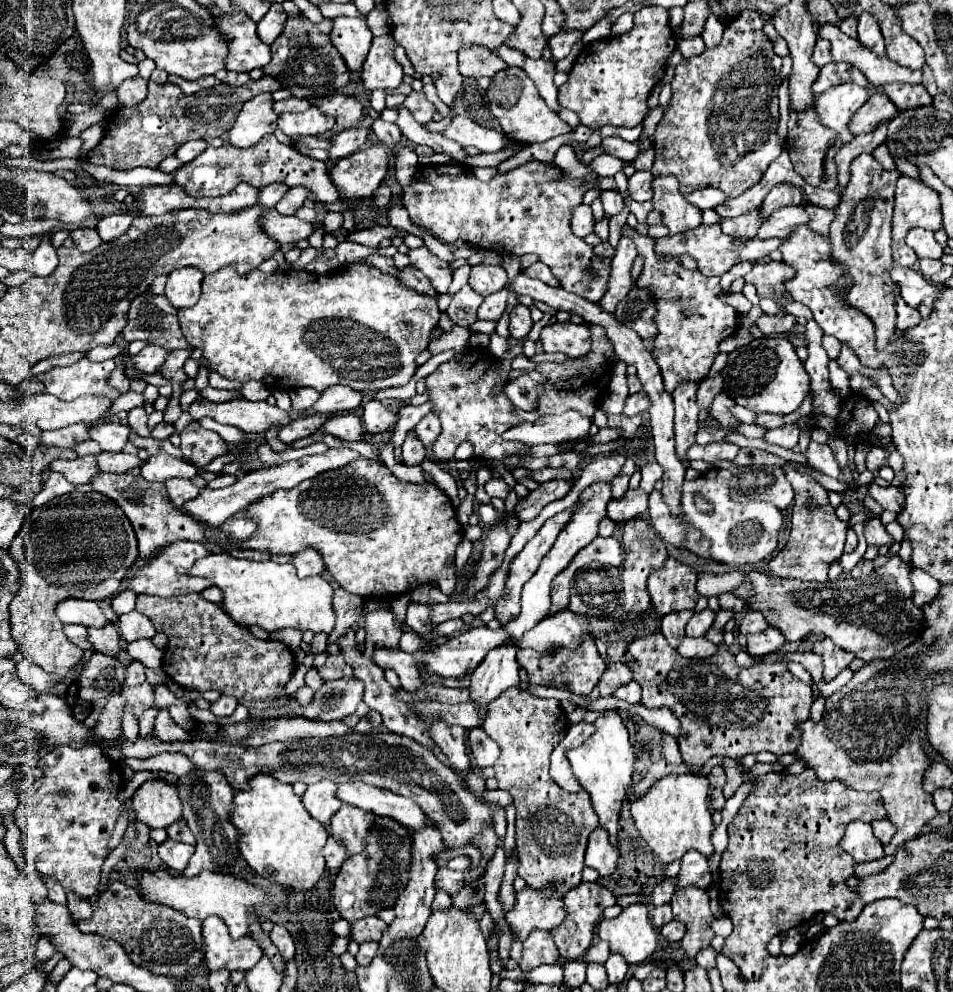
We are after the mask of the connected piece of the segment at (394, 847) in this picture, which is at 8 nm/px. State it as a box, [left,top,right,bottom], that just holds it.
[334,817,412,923]

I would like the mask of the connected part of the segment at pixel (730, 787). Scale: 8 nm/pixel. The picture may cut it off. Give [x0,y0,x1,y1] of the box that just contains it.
[722,759,744,799]

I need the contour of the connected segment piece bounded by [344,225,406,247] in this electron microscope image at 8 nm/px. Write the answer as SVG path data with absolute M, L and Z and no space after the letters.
M376 225L376 227L368 227L368 229L360 229L360 231L348 233L344 239L346 239L346 241L360 243L360 245L366 245L366 247L378 247L378 243L380 243L384 237L394 237L394 235L404 237L406 231L394 229L394 227L390 227L390 225L386 225L386 227Z

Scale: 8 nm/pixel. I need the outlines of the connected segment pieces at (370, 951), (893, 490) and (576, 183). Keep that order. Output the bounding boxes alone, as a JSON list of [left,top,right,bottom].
[[356,943,378,965],[868,483,904,513],[404,161,610,301]]

